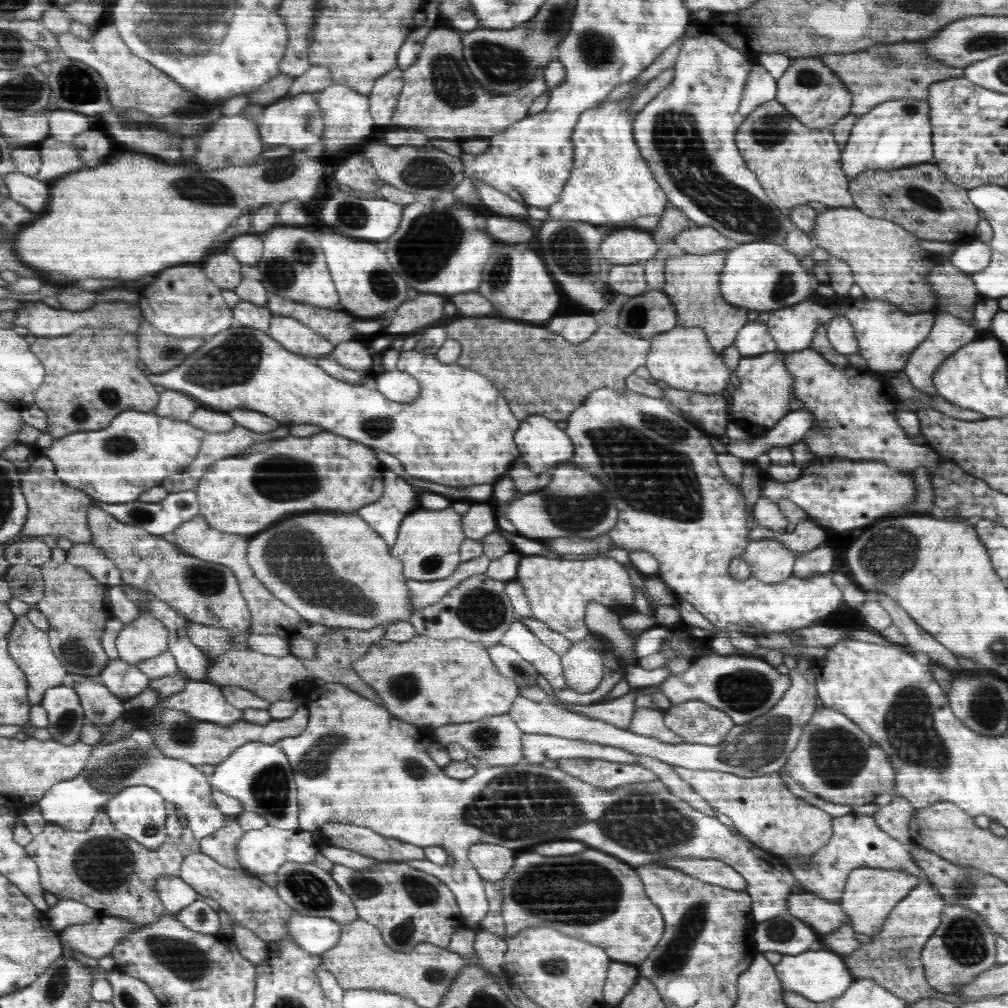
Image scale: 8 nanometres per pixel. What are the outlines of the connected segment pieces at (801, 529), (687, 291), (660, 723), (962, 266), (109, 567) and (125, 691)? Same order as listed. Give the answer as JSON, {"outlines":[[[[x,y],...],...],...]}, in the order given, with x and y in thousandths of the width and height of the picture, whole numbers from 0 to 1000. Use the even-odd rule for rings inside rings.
{"outlines":[[[[798,514],[792,518],[787,528],[766,528],[762,524],[749,521],[741,533],[744,537],[765,535],[774,538],[779,544],[786,546],[786,550],[794,552],[819,538],[819,526],[812,522],[806,514]]],[[[722,249],[698,253],[680,251],[673,256],[660,258],[658,289],[672,308],[673,322],[698,328],[707,347],[712,351],[716,351],[716,347],[720,347],[726,339],[730,339],[742,315],[740,308],[720,301],[714,290],[715,272],[722,254]]],[[[630,701],[627,714],[625,715],[625,719],[623,719],[623,724],[665,738],[679,736],[676,729],[672,729],[660,719],[659,705],[655,703]]],[[[968,237],[962,241],[950,243],[943,253],[943,260],[957,272],[966,273],[977,268],[983,260],[981,241]]],[[[92,538],[88,540],[76,540],[66,549],[67,558],[88,565],[99,577],[109,582],[122,580],[121,565]]],[[[119,653],[111,655],[98,671],[99,675],[117,691],[124,695],[139,690],[151,679],[151,672],[138,660]]]]}

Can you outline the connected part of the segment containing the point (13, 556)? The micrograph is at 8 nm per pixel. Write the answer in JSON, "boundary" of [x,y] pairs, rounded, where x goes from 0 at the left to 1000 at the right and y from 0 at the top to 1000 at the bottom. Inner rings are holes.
{"boundary":[[[20,534],[18,538],[11,537],[6,540],[9,542],[6,553],[14,561],[34,560],[34,562],[44,562],[52,558],[52,544],[44,538],[42,534]]]}

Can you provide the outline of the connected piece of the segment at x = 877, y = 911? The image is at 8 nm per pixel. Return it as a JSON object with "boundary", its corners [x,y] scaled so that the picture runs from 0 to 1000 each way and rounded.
{"boundary":[[[871,861],[847,862],[842,868],[833,896],[839,907],[843,909],[844,919],[853,927],[866,928],[878,921],[878,914],[889,901],[890,896],[897,893],[912,878],[913,872],[889,863],[873,863]]]}

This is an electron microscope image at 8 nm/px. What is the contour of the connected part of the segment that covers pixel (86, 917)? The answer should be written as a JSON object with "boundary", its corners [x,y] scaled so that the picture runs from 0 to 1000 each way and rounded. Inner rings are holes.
{"boundary":[[[60,892],[56,901],[49,901],[50,917],[57,924],[64,925],[67,919],[90,916],[99,909],[95,901],[79,893]]]}

